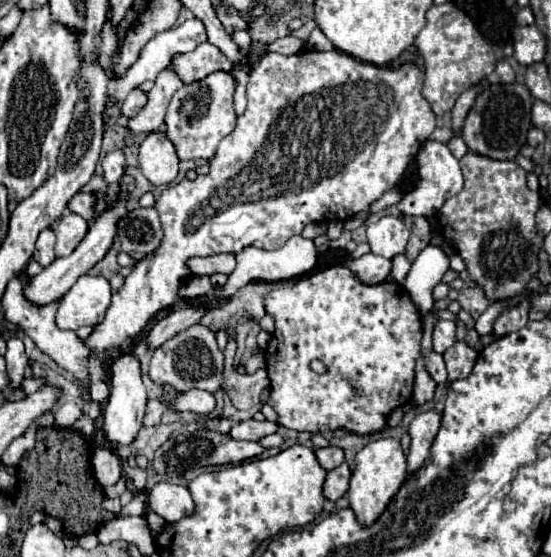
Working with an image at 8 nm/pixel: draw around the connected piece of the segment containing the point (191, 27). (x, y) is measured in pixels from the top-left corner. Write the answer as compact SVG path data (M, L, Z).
M193 18L193 20L187 20L187 22L181 24L181 26L175 26L175 28L167 30L167 32L157 34L151 42L147 42L147 46L141 50L139 60L127 70L127 74L125 74L123 78L109 80L109 86L107 86L109 98L107 98L107 106L105 106L105 112L103 112L105 132L109 132L109 130L115 126L115 122L117 122L117 118L119 118L119 114L121 114L121 104L123 104L125 96L127 96L133 88L137 88L137 86L139 86L141 82L145 82L145 80L155 80L157 74L169 66L171 58L173 58L177 52L191 52L193 48L197 48L197 46L203 44L205 40L207 40L207 34L205 34L203 22L197 20L197 18Z

